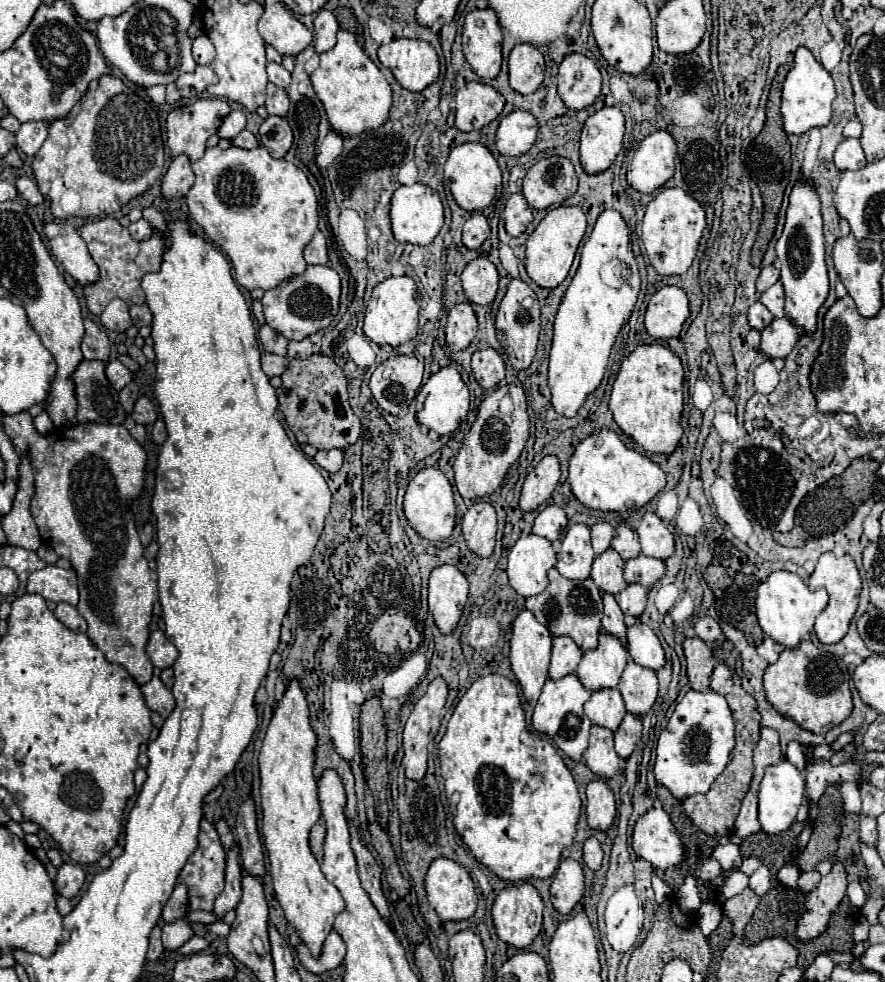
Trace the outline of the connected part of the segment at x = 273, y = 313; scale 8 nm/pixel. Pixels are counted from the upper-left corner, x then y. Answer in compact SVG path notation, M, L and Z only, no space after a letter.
M309 265L305 273L295 275L277 287L265 291L261 303L267 325L289 341L301 341L325 327L335 319L339 309L339 275L327 265Z

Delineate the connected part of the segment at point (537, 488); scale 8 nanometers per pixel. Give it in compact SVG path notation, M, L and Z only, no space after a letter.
M543 457L537 467L531 469L531 473L525 477L521 497L519 497L519 509L521 511L535 511L541 503L545 503L555 485L559 483L561 469L557 457Z

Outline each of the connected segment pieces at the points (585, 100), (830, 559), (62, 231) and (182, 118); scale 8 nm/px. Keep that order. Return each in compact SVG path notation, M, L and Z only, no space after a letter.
M569 53L559 65L559 95L573 111L593 105L601 93L601 73L583 53Z
M823 553L817 561L817 567L813 571L813 575L809 577L809 587L811 589L827 589L829 593L829 605L825 607L825 611L817 617L815 621L815 635L821 643L839 643L847 629L849 623L859 607L859 593L861 593L861 577L859 571L855 567L855 561L849 555L843 557L835 557L833 553Z
M45 223L45 237L51 245L51 253L63 265L63 269L73 275L81 285L97 281L97 265L89 257L87 245L79 231L71 223Z
M195 99L189 105L177 107L167 115L167 145L171 149L171 155L187 153L191 161L197 161L205 153L207 139L217 133L223 119L231 113L231 105L223 99Z

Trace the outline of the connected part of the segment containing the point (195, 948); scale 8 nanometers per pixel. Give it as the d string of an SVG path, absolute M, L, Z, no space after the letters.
M194 935L187 943L175 950L176 953L179 953L181 956L187 956L189 954L197 953L201 950L206 949L209 946L208 941L200 936Z

